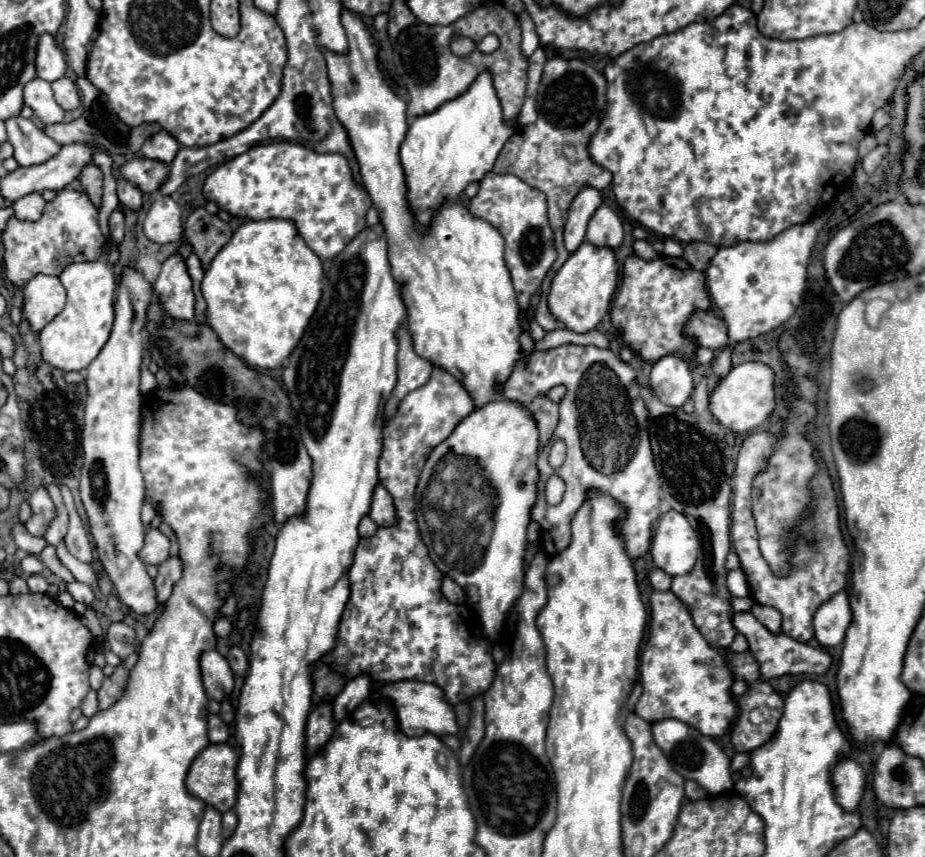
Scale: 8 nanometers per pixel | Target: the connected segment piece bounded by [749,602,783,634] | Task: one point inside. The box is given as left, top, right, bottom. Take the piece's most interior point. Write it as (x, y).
(769, 617)

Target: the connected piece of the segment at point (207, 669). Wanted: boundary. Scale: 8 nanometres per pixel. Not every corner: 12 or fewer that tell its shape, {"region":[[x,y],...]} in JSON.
{"region":[[217,650],[201,654],[205,692],[219,702],[233,690],[233,672]]}

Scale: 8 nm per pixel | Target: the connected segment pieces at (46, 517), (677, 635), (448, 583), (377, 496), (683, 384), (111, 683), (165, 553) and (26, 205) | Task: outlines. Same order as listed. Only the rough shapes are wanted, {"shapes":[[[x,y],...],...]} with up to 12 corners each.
{"shapes":[[[43,486],[29,496],[33,508],[25,528],[33,536],[43,536],[55,518],[55,506]],[[671,590],[651,594],[635,706],[711,738],[739,708],[727,648]],[[443,578],[441,592],[453,602],[465,602],[465,590],[451,578]],[[383,484],[373,492],[369,518],[395,524],[393,498]],[[679,354],[659,358],[651,390],[669,406],[693,392],[689,362]],[[119,664],[97,690],[99,710],[111,708],[125,692],[129,670]],[[149,528],[139,556],[145,564],[169,558],[171,540],[159,528]],[[31,192],[13,202],[15,218],[39,220],[45,200]]]}

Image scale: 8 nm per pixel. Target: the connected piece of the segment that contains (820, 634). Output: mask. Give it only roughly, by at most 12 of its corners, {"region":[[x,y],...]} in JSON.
{"region":[[839,592],[815,612],[817,642],[841,644],[851,622],[849,596]]}

